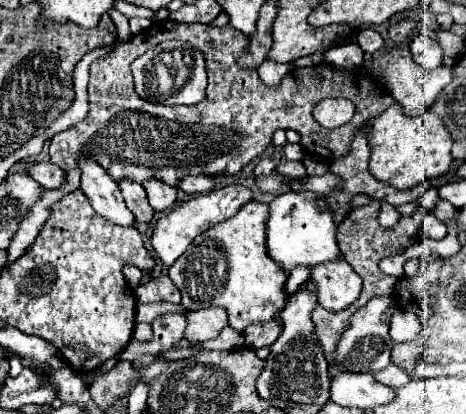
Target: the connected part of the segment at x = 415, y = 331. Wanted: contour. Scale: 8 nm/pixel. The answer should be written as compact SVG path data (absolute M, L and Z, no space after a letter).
M398 310L390 320L390 332L394 342L410 342L422 332L422 322L410 310Z

